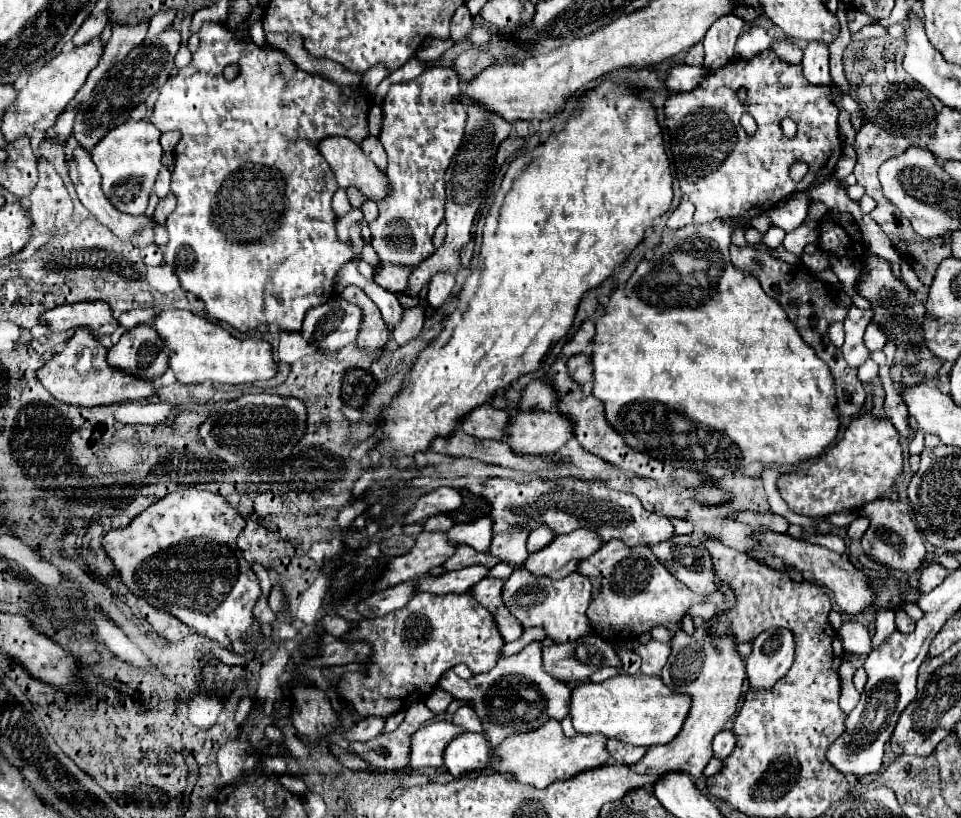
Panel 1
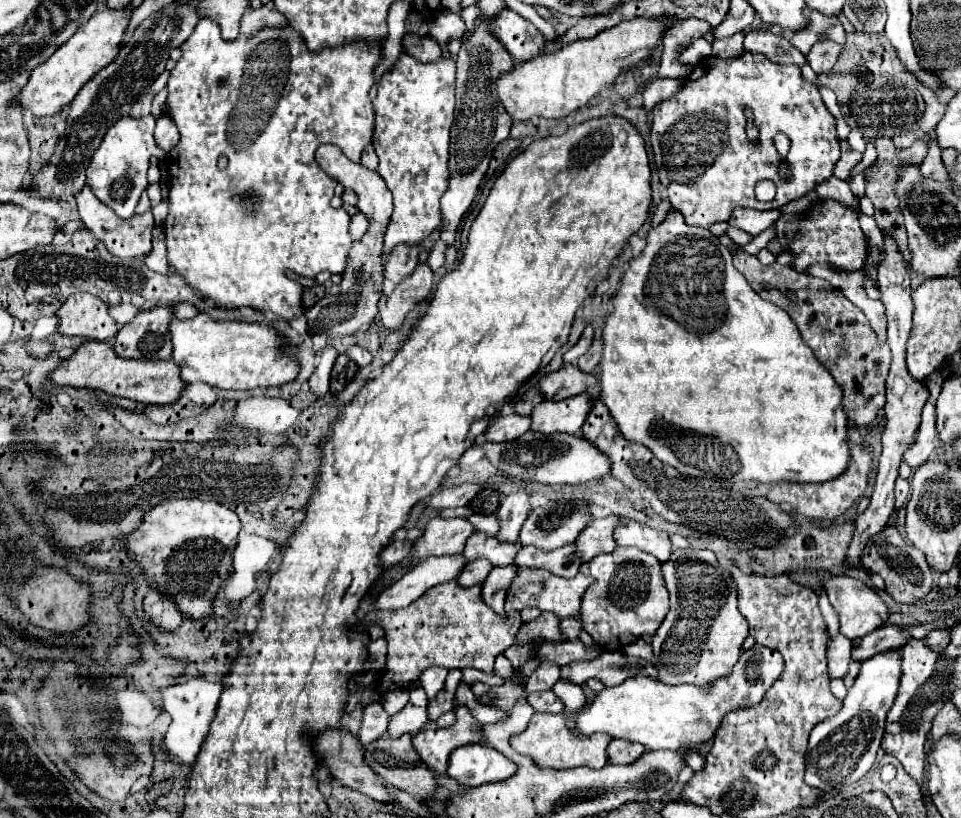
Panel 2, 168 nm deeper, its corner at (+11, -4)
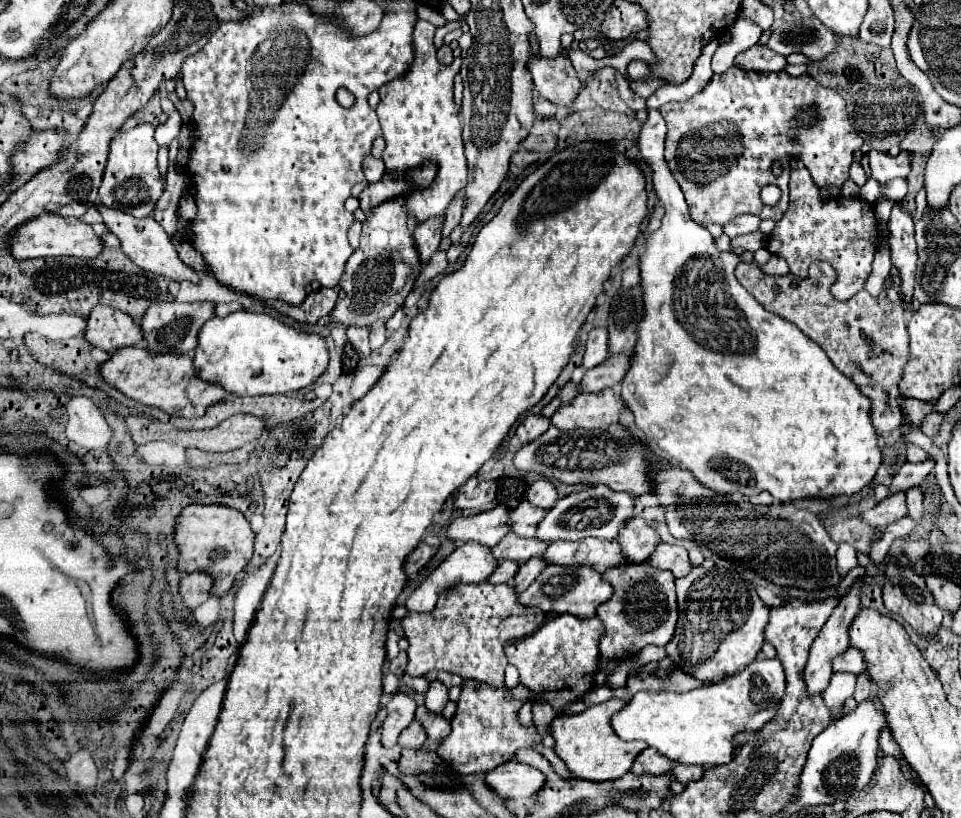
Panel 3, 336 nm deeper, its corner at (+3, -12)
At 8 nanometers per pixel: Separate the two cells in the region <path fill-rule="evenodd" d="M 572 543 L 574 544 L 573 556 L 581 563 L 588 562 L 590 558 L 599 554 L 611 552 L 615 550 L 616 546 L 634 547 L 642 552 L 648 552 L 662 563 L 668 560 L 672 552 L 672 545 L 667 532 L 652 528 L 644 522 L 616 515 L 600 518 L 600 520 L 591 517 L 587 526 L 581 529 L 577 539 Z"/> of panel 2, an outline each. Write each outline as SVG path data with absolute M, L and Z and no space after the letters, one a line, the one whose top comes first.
M611 515L607 518L590 519L587 526L583 527L574 544L574 558L581 563L588 562L599 554L615 550L616 542L613 531L616 528L619 517Z
M619 517L613 538L616 546L634 547L642 552L648 552L662 563L668 560L672 552L667 532L628 517Z

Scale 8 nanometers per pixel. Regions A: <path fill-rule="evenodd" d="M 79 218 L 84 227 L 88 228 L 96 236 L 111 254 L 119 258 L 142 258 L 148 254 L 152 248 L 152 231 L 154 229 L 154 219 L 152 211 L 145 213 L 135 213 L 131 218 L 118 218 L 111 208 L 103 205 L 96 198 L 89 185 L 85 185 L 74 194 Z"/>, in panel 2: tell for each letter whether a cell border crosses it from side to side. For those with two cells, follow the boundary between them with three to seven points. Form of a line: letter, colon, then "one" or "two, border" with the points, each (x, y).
A: one

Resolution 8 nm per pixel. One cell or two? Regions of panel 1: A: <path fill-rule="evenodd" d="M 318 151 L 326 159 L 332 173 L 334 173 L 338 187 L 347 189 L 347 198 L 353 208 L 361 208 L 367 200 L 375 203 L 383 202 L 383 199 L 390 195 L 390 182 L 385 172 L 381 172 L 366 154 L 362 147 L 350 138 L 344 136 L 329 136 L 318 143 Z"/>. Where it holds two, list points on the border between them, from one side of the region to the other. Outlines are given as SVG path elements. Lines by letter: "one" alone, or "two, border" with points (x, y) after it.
A: two, border (346, 188), (350, 186), (356, 187), (369, 198)

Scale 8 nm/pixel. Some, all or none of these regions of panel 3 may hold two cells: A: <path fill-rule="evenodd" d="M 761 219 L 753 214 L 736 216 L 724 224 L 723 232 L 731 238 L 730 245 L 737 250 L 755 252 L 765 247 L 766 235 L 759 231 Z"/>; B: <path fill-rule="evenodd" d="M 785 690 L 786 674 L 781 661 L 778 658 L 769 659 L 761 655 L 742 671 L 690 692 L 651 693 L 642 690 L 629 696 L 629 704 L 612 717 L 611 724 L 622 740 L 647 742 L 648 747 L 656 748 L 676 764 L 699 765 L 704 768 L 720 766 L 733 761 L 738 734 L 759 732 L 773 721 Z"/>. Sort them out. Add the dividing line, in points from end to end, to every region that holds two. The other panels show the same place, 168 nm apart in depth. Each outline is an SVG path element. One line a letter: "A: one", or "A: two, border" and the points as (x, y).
A: two, border (758, 231), (749, 231), (734, 236), (731, 239)
B: one

